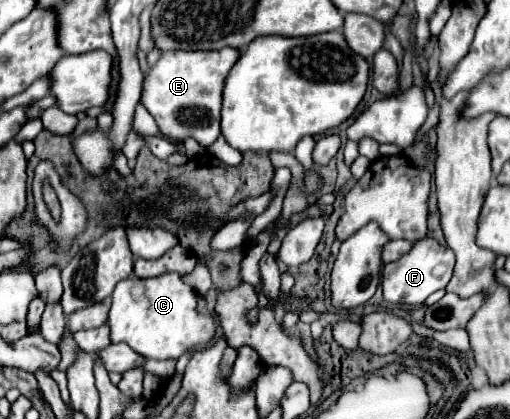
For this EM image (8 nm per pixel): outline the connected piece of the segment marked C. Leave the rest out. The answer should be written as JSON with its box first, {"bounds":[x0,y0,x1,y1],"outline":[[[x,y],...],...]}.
{"bounds":[108,274,218,360],"outline":[[[162,274],[158,278],[130,276],[118,282],[112,292],[108,326],[112,342],[126,342],[146,360],[180,358],[184,350],[210,346],[218,328],[214,316],[196,312],[196,294],[180,274]]]}

